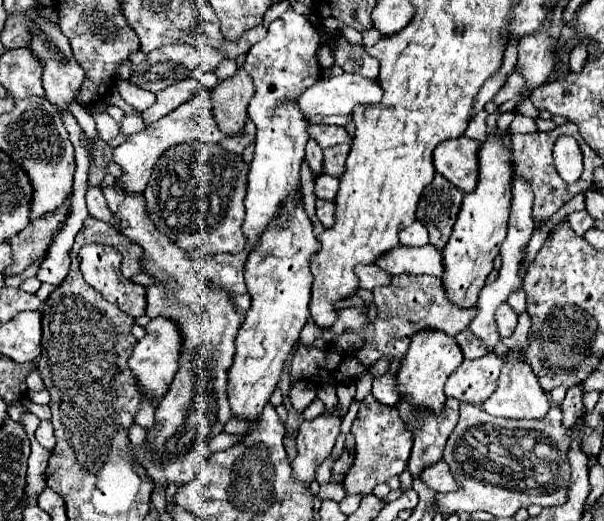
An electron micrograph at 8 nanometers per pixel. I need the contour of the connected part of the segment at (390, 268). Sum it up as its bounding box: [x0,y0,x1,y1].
[374,244,442,278]

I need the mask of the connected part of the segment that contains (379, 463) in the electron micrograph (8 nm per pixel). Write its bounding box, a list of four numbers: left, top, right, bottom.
[344,394,412,494]

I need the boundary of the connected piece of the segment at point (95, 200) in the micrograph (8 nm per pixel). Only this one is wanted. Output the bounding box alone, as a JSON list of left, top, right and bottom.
[86,186,116,228]

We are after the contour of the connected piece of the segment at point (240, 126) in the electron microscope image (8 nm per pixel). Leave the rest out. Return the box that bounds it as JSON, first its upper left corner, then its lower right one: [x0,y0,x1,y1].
[212,68,254,136]

